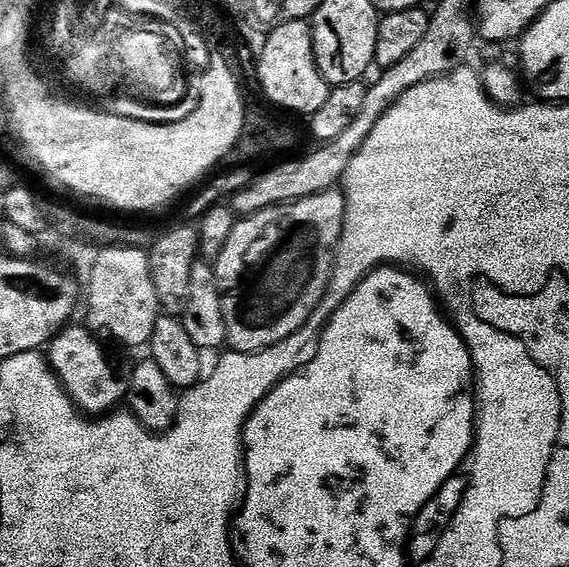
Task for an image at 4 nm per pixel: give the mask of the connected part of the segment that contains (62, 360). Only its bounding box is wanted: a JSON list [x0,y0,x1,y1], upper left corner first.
[45,326,129,417]

